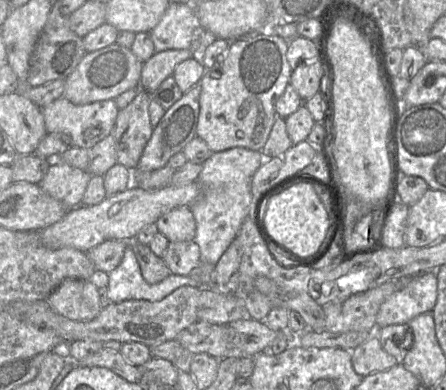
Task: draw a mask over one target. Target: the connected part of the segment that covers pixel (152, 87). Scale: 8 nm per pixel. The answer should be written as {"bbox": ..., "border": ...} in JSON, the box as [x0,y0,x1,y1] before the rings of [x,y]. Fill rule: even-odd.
{"bbox":[140,35,200,93],"border":[[[196,35],[187,49],[156,52],[142,65],[140,86],[148,93],[154,93],[160,84],[173,72],[176,66],[188,58],[200,61],[200,36]]]}

